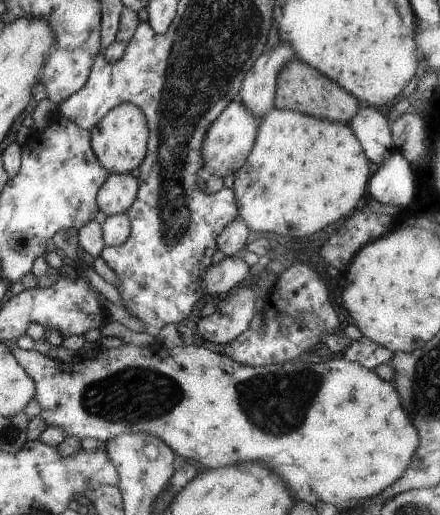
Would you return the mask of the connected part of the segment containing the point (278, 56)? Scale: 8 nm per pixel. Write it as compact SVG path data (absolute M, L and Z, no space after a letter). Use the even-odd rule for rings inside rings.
M279 39L274 49L264 49L252 62L252 67L241 81L236 98L253 116L261 118L273 108L277 73L294 59L296 57L289 44Z

